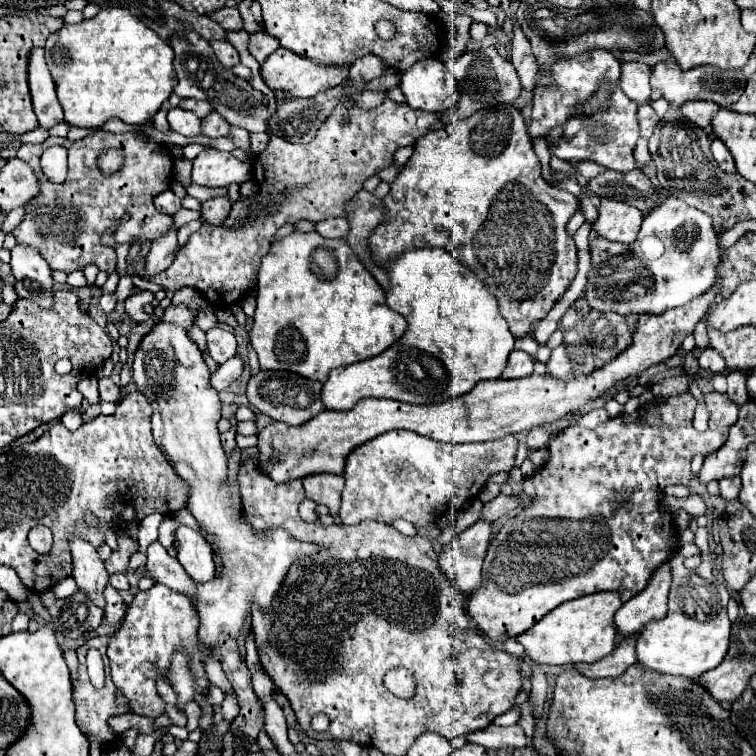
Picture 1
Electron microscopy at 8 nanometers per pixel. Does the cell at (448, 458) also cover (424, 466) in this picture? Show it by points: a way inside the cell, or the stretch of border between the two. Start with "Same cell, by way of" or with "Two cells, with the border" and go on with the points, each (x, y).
Same cell, by way of (447, 460)

